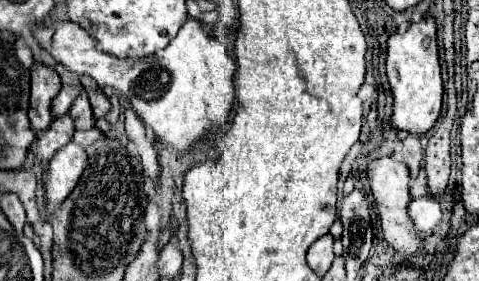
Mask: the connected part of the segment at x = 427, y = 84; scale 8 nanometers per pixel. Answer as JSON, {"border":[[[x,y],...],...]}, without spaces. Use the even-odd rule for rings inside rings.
{"border":[[[423,16],[419,22],[401,34],[393,34],[387,42],[387,78],[393,90],[393,128],[407,130],[411,134],[425,134],[441,112],[443,82],[439,66],[439,46],[437,46],[437,22],[433,16]]]}

